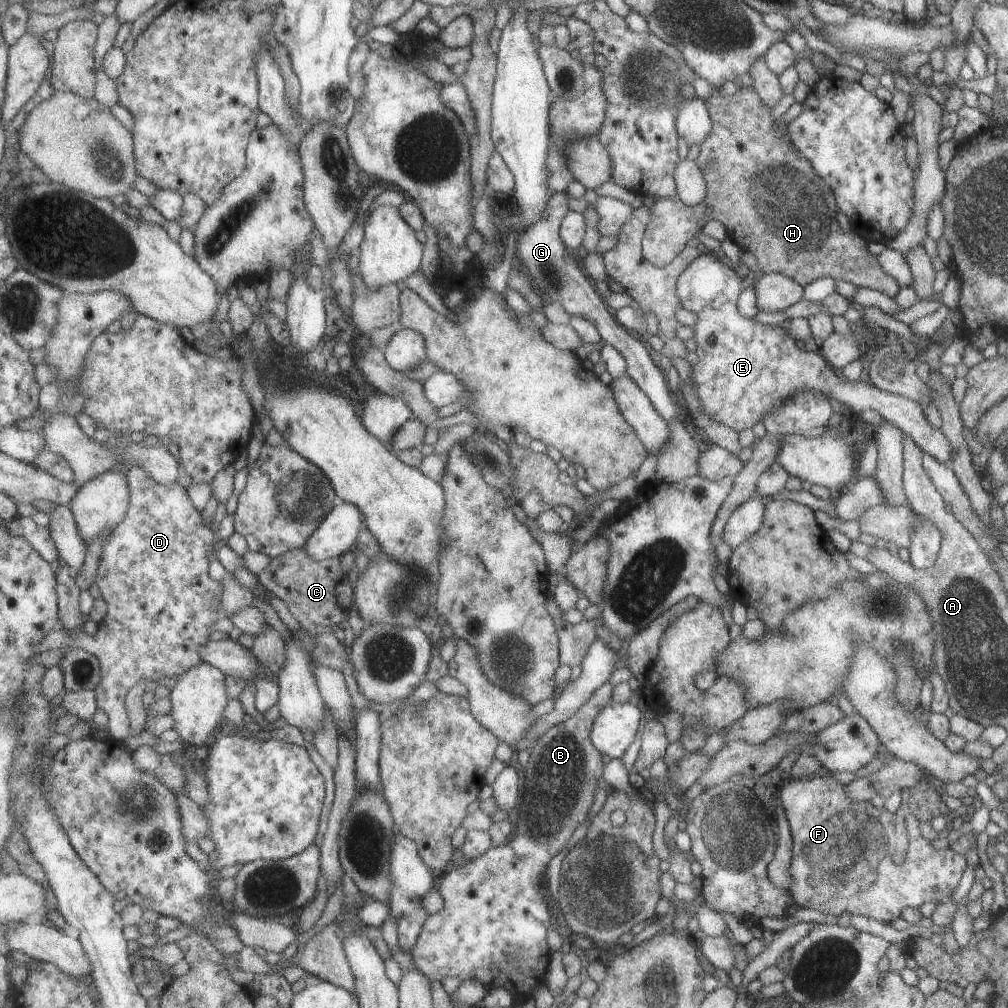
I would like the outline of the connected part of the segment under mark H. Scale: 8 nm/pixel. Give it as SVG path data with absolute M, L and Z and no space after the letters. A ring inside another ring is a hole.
M752 86L740 88L732 95L712 93L706 105L712 120L712 131L695 161L705 174L708 197L697 206L685 204L677 196L656 200L650 206L652 217L642 244L646 258L658 267L669 264L686 249L687 242L703 230L705 224L715 219L725 225L729 238L740 250L755 254L763 274L781 273L801 286L816 278L829 277L895 298L900 290L895 279L885 273L876 256L866 250L867 239L862 234L856 230L843 232L843 226L839 226L840 208L834 191L814 173L810 162L794 149L787 140L786 130L781 134L771 118L771 107L763 102L759 93ZM709 160L715 160L713 168L707 166Z

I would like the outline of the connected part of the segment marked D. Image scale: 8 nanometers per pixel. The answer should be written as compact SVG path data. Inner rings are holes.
M133 467L127 471L126 481L130 487L130 508L122 524L105 541L96 576L95 583L107 606L107 614L98 624L99 630L94 635L86 634L82 630L72 635L60 626L36 646L37 653L54 648L79 647L99 658L102 677L94 691L99 708L110 718L106 734L119 741L131 736L128 710L125 708L126 696L131 688L143 679L159 683L161 678L180 676L202 661L199 649L209 640L209 625L219 619L218 604L222 597L222 582L207 575L211 564L209 552L217 542L227 542L236 531L231 516L221 522L219 532L203 524L201 511L193 506L185 491L185 482L159 484L141 467Z

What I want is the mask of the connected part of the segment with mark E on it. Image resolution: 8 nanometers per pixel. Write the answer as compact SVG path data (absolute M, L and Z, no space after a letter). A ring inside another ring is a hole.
M701 253L678 278L678 295L682 300L682 307L691 310L698 316L693 328L695 329L694 340L698 344L696 352L699 355L699 360L692 365L693 382L702 402L702 406L697 408L697 411L703 411L704 415L740 433L742 430L753 428L757 423L762 422L765 414L770 413L770 410L778 407L798 390L815 391L824 394L827 399L837 400L852 419L867 408L875 410L882 419L909 436L923 453L930 454L940 463L950 461L952 448L949 441L939 429L932 427L926 421L918 402L879 390L870 384L841 380L841 377L837 378L833 374L832 367L822 355L795 348L793 338L781 325L766 325L743 316L738 311L738 300L742 293L741 290L743 290L741 288L743 284L735 271L731 265L727 265L727 261L724 259Z

